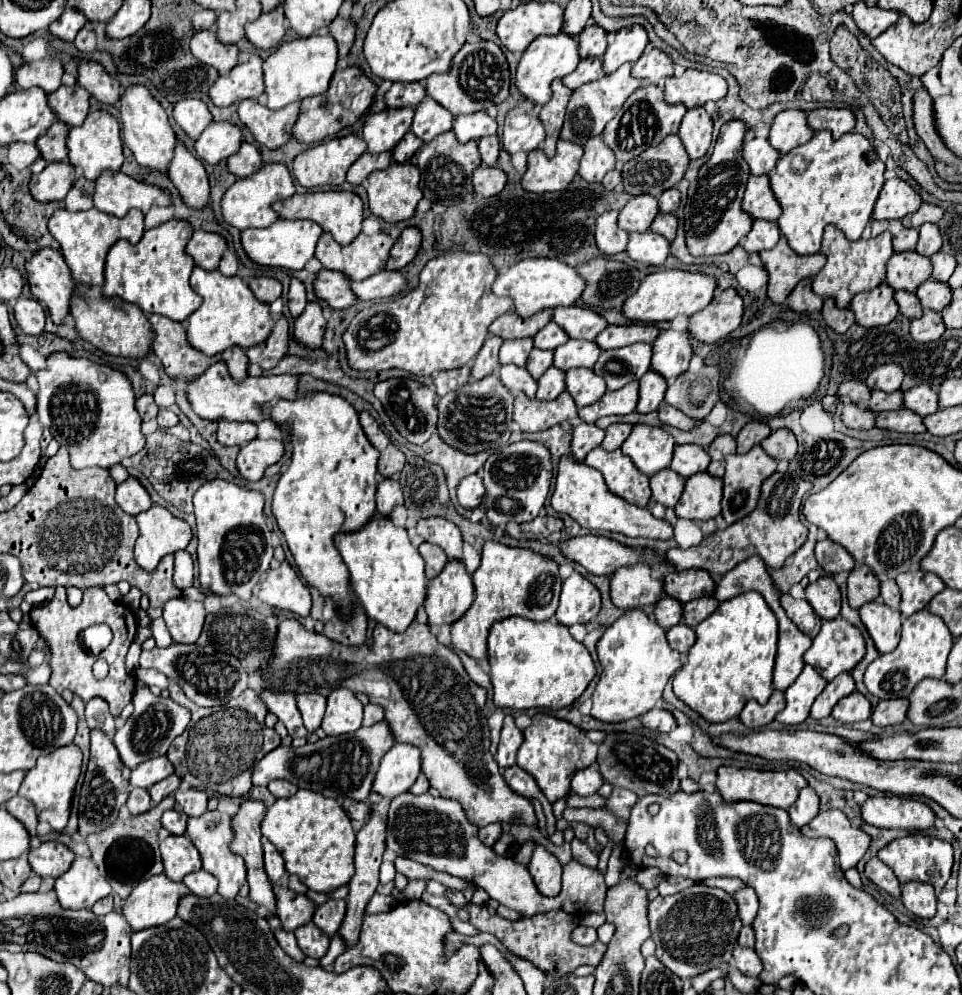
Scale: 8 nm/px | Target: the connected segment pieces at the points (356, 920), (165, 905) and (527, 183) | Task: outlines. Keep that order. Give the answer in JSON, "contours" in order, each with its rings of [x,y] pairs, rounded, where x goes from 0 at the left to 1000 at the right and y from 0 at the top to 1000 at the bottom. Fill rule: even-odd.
{"contours":[[[[387,816],[385,822],[383,822],[383,826],[370,838],[370,878],[364,884],[364,898],[362,898],[360,923],[358,923],[358,927],[356,927],[353,935],[351,935],[356,939],[356,943],[360,945],[362,951],[366,951],[372,945],[372,937],[374,937],[376,923],[378,923],[378,913],[380,913],[383,905],[387,903],[387,898],[393,892],[393,872],[395,872],[395,866],[397,866],[397,856],[401,852],[399,842],[401,842],[401,830],[395,824],[395,820],[391,816]]],[[[173,878],[158,880],[154,884],[148,884],[135,896],[127,921],[139,937],[158,931],[168,931],[170,927],[183,921],[185,903],[189,898],[195,898],[189,886],[179,886]]],[[[582,141],[580,143],[580,151],[578,151],[578,157],[576,159],[568,159],[568,155],[561,149],[559,151],[553,151],[549,155],[549,171],[543,177],[543,189],[549,191],[549,193],[559,193],[559,195],[561,193],[588,191],[590,185],[595,183],[595,179],[601,173],[601,163],[603,163],[605,155],[607,155],[605,147],[595,145],[595,143],[588,143],[588,141]]]]}

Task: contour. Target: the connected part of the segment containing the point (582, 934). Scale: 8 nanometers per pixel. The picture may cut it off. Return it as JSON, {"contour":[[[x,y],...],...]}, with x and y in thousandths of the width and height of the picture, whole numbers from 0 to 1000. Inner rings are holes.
{"contour":[[[601,931],[595,937],[595,945],[599,949],[615,949],[620,945],[620,935],[617,933],[611,933],[611,931]]]}

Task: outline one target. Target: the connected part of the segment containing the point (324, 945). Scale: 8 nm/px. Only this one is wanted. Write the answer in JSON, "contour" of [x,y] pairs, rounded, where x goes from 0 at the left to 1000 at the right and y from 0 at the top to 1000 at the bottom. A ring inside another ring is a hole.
{"contour":[[[324,927],[318,929],[318,931],[308,933],[306,939],[308,939],[308,945],[310,945],[312,955],[314,955],[318,961],[335,963],[335,961],[341,957],[343,943],[341,943],[339,939],[335,939],[335,935],[331,935],[331,931],[326,931]]]}

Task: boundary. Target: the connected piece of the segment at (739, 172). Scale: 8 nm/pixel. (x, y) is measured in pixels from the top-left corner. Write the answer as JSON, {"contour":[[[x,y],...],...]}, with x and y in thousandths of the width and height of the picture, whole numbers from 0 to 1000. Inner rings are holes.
{"contour":[[[759,121],[748,129],[748,139],[738,161],[728,169],[726,179],[717,183],[715,203],[711,209],[711,233],[717,255],[740,257],[761,251],[782,229],[784,219],[771,215],[771,195],[780,179],[780,171],[771,159],[771,145],[778,129],[771,121]]]}

